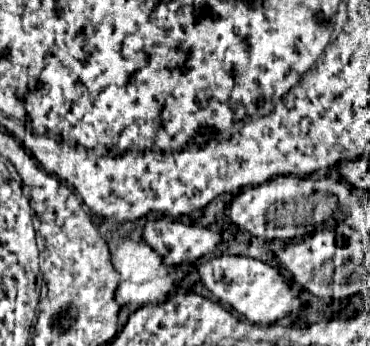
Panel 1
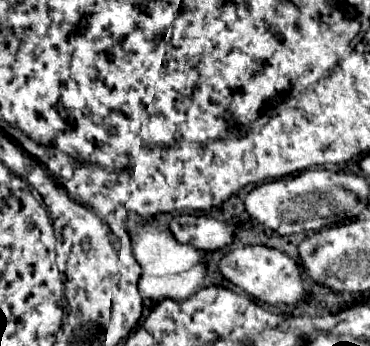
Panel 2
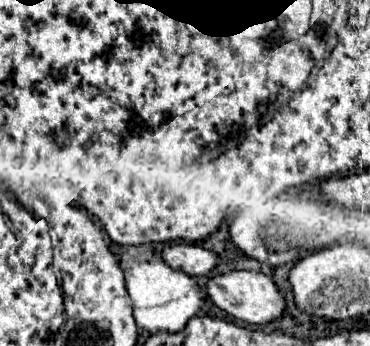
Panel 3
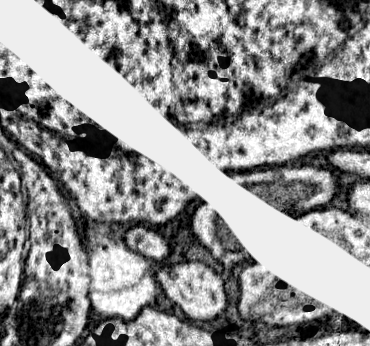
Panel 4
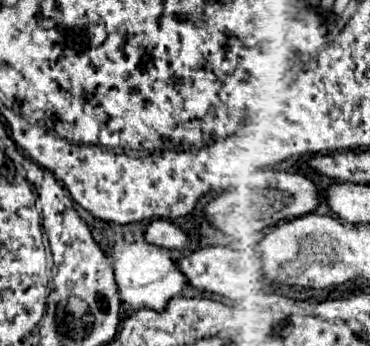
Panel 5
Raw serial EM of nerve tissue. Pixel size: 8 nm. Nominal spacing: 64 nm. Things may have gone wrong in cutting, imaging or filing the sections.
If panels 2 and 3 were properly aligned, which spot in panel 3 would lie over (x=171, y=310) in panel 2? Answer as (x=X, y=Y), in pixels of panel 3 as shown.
(x=166, y=340)

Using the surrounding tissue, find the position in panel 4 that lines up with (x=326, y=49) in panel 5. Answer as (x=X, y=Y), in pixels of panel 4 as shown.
(x=343, y=45)

